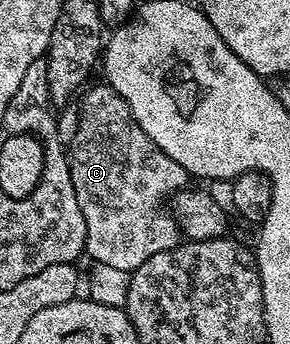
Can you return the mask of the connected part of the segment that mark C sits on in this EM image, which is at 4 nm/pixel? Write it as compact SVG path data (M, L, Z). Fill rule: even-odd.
M99 83L79 98L80 122L77 134L70 148L70 175L74 183L74 195L78 195L78 207L82 207L82 219L86 219L87 256L97 265L107 263L109 267L119 267L121 271L131 273L142 267L146 259L162 251L170 251L181 244L182 234L175 216L163 209L164 200L171 198L189 184L190 175L166 151L162 151L138 127L126 99L118 95L106 83Z

